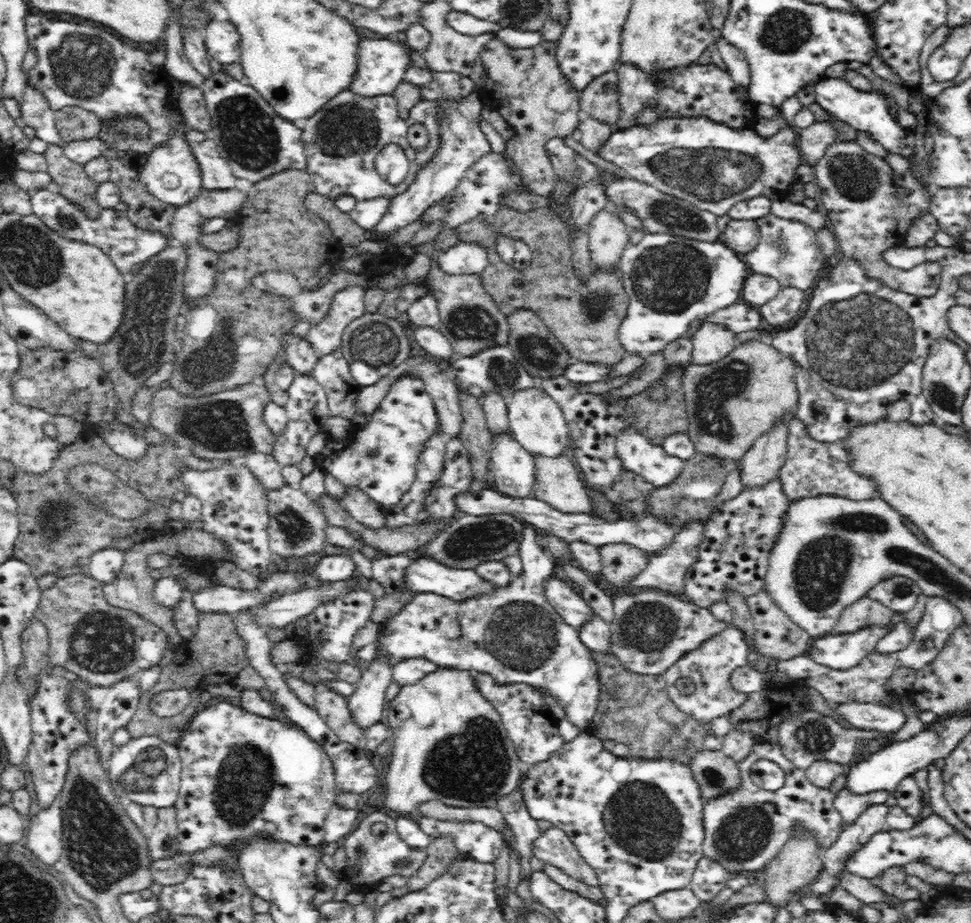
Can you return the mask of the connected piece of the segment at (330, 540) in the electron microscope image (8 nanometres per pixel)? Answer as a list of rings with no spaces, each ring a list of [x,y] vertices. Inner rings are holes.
[[[328,524],[324,528],[324,543],[328,549],[352,549],[360,552],[370,562],[388,557],[388,554],[363,540],[361,534],[351,530],[349,526],[334,526]]]

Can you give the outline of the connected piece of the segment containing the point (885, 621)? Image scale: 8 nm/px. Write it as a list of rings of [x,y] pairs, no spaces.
[[[866,597],[848,606],[836,624],[835,633],[858,633],[866,629],[892,628],[901,616],[884,605],[869,602]]]

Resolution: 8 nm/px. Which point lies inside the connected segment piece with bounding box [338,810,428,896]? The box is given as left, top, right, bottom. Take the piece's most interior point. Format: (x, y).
(364, 873)

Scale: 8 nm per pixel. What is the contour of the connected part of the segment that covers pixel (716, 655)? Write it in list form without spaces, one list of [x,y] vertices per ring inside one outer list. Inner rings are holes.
[[[730,626],[722,633],[703,642],[697,650],[686,653],[663,673],[663,678],[668,682],[668,690],[672,690],[672,698],[676,698],[676,706],[680,706],[680,710],[684,710],[684,713],[692,714],[692,718],[705,724],[742,708],[750,696],[734,689],[732,675],[736,674],[736,670],[742,670],[748,666],[749,650],[748,645],[744,643],[742,633]],[[680,678],[688,678],[694,684],[692,694],[681,695],[679,693],[676,682]]]

